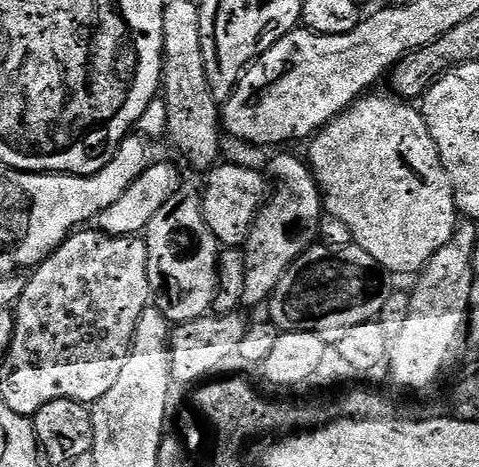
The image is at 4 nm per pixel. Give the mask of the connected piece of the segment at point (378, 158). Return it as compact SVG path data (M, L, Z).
M369 94L360 97L341 115L336 116L331 123L320 129L310 141L309 158L307 158L315 185L319 189L321 206L324 213L334 221L341 221L347 228L350 239L354 242L381 268L395 276L420 275L441 249L446 247L455 236L459 228L458 208L455 204L455 191L452 183L444 172L440 156L437 154L436 144L428 132L428 126L424 122L422 113L412 105L398 102L389 98Z

